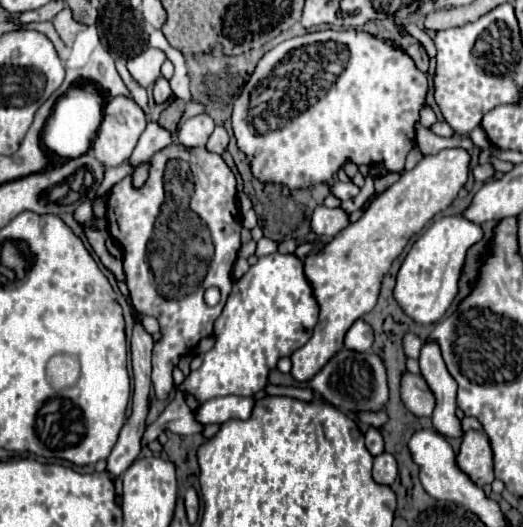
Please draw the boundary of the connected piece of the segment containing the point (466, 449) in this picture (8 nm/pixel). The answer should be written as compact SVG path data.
M483 430L465 432L457 454L457 464L477 486L493 482L493 450Z

